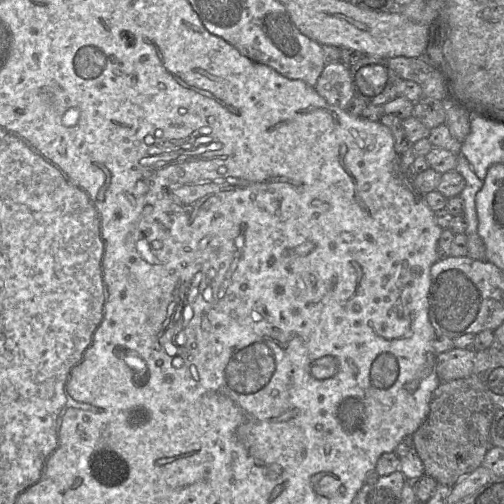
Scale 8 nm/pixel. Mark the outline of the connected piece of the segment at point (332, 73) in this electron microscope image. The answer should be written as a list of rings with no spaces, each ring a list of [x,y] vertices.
[[[341,61],[327,63],[314,89],[329,104],[346,110],[354,97],[349,67]]]

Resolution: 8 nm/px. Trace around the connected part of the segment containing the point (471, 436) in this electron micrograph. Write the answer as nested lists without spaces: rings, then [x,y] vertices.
[[[470,375],[467,378],[441,382],[433,391],[429,401],[429,413],[422,425],[413,433],[413,449],[420,457],[424,473],[439,485],[454,486],[462,478],[481,467],[486,453],[492,447],[490,429],[497,411],[480,379]]]

